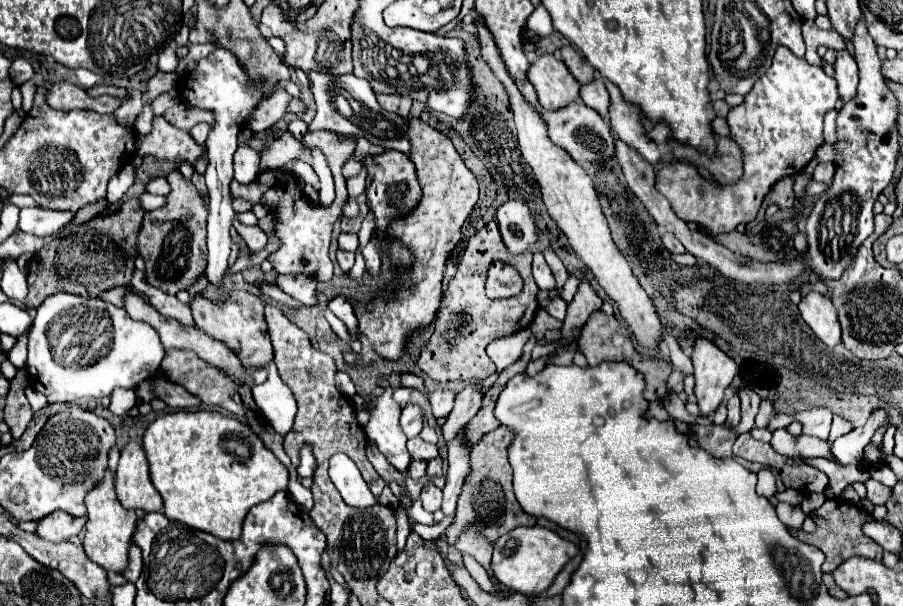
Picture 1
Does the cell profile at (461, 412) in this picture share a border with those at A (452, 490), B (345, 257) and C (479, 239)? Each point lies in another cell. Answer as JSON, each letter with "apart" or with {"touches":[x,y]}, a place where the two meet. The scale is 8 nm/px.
{"A":{"touches":[454,438]},"B":"apart","C":{"touches":[471,381]}}

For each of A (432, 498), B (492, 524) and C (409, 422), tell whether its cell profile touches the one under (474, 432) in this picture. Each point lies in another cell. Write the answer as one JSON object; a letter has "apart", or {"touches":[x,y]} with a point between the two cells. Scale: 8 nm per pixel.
{"A":"apart","B":{"touches":[485,433]},"C":"apart"}

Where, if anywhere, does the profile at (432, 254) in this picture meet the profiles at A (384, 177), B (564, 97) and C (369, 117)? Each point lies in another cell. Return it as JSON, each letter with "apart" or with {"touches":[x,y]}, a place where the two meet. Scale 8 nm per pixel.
{"A":{"touches":[415,201]},"B":"apart","C":{"touches":[408,138]}}

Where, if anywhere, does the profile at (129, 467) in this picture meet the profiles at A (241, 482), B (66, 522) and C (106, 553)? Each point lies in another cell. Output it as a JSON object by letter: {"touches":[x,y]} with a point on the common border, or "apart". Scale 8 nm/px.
{"A":{"touches":[150,476]},"B":"apart","C":{"touches":[118,498]}}

